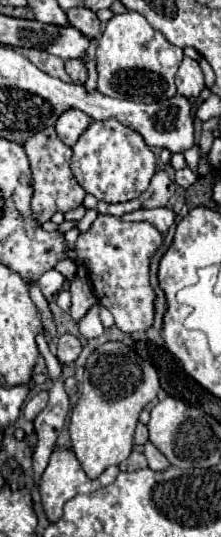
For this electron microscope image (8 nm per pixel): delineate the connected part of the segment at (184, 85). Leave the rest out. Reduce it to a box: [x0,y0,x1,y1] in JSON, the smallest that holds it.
[175,56,205,98]

